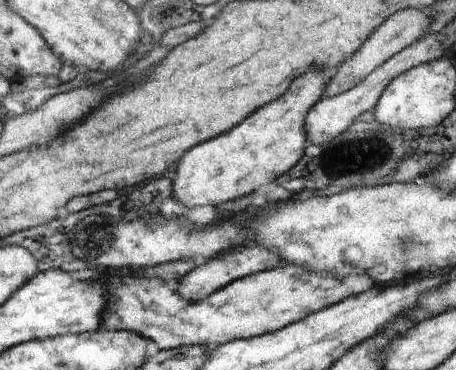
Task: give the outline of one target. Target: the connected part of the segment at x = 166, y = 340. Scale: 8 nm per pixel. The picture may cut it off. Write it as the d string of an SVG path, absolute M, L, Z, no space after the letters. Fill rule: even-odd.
M286 264L275 269L257 272L256 274L236 279L199 301L187 301L178 291L173 291L169 285L159 278L123 276L111 279L105 277L108 287L108 301L110 311L106 316L103 327L107 330L129 330L137 332L141 337L151 339L157 343L160 350L180 348L181 346L216 347L235 341L236 339L249 339L266 333L273 333L291 325L296 321L305 319L311 313L320 312L331 307L347 297L361 295L377 285L373 277L367 275L347 275L344 278L335 278L324 272L313 272L301 265Z

